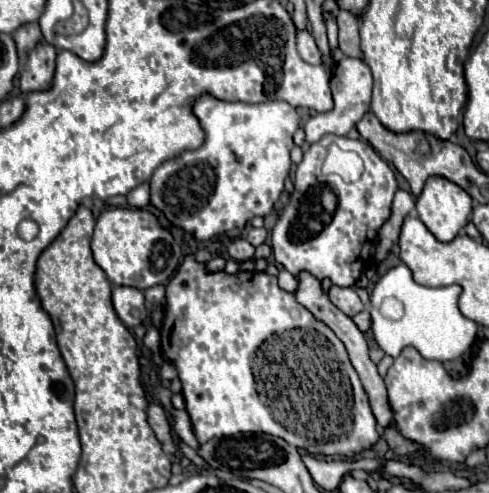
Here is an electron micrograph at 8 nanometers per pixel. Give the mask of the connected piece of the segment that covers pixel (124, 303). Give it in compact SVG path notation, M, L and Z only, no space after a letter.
M116 286L112 290L112 304L114 304L114 310L116 310L118 318L128 328L136 328L148 316L146 302L144 302L144 294L140 290L136 290L136 288Z

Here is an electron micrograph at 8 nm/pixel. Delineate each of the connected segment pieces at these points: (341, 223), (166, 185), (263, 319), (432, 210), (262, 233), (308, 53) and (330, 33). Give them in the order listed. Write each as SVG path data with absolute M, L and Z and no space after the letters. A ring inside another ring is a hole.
M324 136L320 142L312 144L306 152L302 162L298 164L296 176L294 176L294 192L290 194L288 202L282 208L282 214L278 216L274 230L272 230L272 254L280 268L288 270L294 278L300 276L300 272L310 272L314 278L324 280L330 278L334 286L348 288L354 286L356 280L366 272L370 262L374 260L374 240L378 236L378 230L388 222L392 214L392 200L398 190L396 178L392 168L376 154L376 150L364 142L364 140L350 140L342 138L342 150L354 150L364 160L364 172L356 182L344 182L340 176L324 176L322 174L322 162L326 158L328 146L334 144L336 136Z
M202 94L192 104L192 114L198 118L206 140L196 150L184 150L172 160L166 160L154 170L150 178L150 204L158 208L168 222L186 230L196 240L212 240L230 230L244 230L254 216L268 216L274 210L274 202L284 192L284 180L290 172L292 134L298 130L298 114L288 102L266 100L260 104L226 102L212 94Z
M186 256L166 286L166 312L160 336L164 358L178 368L186 412L200 444L240 432L264 432L284 438L288 444L310 454L354 456L372 450L380 438L366 390L348 360L344 344L326 324L314 320L314 316L294 300L294 294L280 290L276 276L242 270L236 274L206 274L204 264ZM276 334L278 340L284 336L286 350L280 348L278 358L274 354L266 356L266 352L258 356L260 346Z
M430 178L416 200L416 212L440 242L452 242L470 222L472 198L446 178Z
M250 228L248 234L246 234L246 240L252 244L252 246L260 246L266 242L266 236L268 232L264 228Z
M296 30L296 46L298 46L298 54L304 62L320 64L320 52L308 30Z
M338 9L330 12L331 17L326 20L326 29L327 29L327 38L329 46L331 48L331 54L333 51L338 48L338 26L337 26L337 15Z

